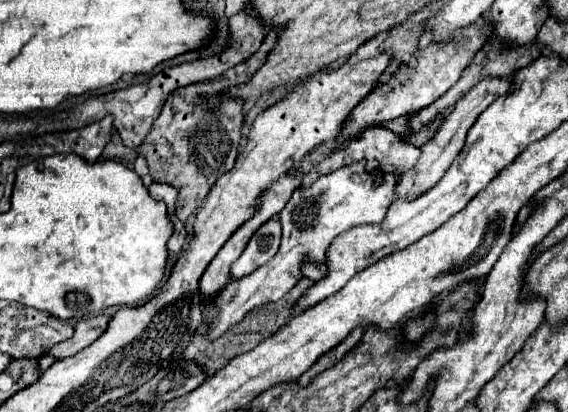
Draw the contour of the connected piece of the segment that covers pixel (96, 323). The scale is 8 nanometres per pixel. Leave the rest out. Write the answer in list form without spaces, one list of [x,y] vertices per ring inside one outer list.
[[[104,314],[92,316],[88,320],[80,320],[76,324],[76,332],[70,340],[64,340],[60,344],[56,344],[48,354],[54,354],[58,358],[66,358],[66,356],[74,356],[76,352],[80,352],[82,348],[90,346],[94,340],[98,340],[102,336],[102,332],[106,330],[104,326]]]

